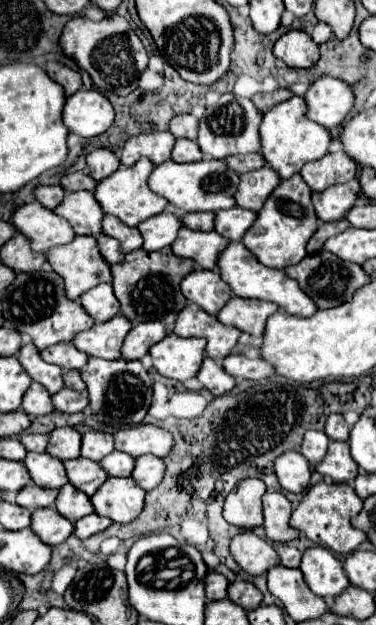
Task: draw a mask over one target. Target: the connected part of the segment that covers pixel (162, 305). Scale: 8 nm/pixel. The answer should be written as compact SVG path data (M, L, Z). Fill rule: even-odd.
M162 248L158 252L134 250L124 256L122 264L112 264L112 286L114 294L120 300L120 312L132 322L140 324L146 320L158 320L168 312L178 314L186 306L186 298L182 296L180 282L194 270L194 260L186 260L174 256L170 248Z

